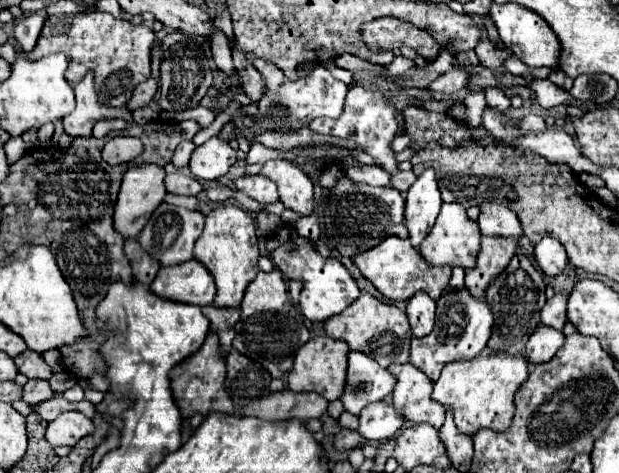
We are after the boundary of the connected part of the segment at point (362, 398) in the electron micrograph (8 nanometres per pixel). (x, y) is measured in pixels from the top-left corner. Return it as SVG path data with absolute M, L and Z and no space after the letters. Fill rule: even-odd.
M360 351L348 353L348 375L346 387L340 397L344 409L352 415L360 415L360 411L374 401L382 401L392 393L396 385L396 377L382 369L374 359Z

